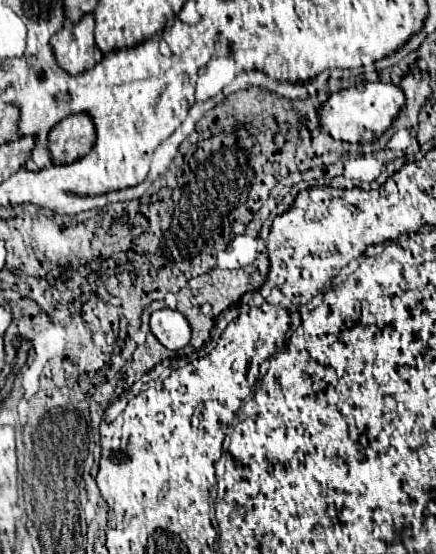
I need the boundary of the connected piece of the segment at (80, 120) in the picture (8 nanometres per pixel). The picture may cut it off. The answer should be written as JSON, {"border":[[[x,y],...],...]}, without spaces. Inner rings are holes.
{"border":[[[79,112],[63,118],[49,132],[49,150],[55,164],[69,164],[89,154],[95,144],[95,124],[89,114]]]}

